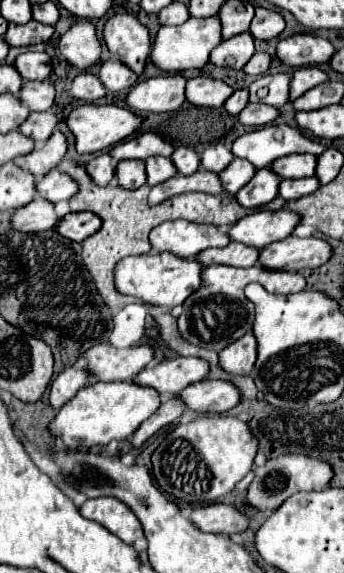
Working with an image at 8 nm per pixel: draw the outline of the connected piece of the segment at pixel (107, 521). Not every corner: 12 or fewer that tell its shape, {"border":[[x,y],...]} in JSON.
{"border":[[115,497],[87,499],[79,513],[125,543],[143,537],[135,513]]}

